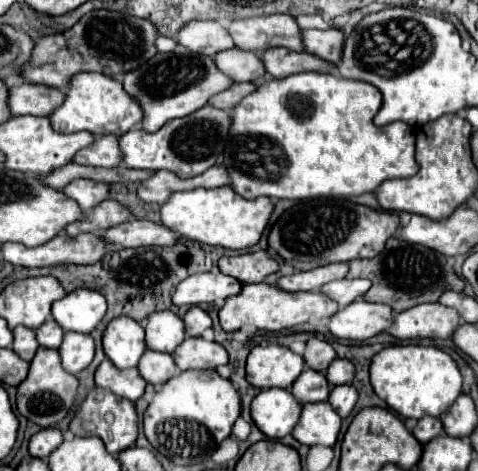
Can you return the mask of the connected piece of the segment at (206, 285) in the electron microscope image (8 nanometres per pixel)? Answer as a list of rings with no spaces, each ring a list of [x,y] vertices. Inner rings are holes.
[[[210,270],[202,274],[192,274],[182,280],[172,292],[172,302],[176,306],[188,304],[209,304],[220,309],[228,296],[238,294],[242,284],[220,270]]]

